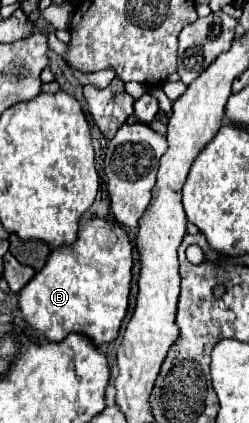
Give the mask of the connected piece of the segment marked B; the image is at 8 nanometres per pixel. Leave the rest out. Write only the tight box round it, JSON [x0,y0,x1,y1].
[20,219,134,345]

